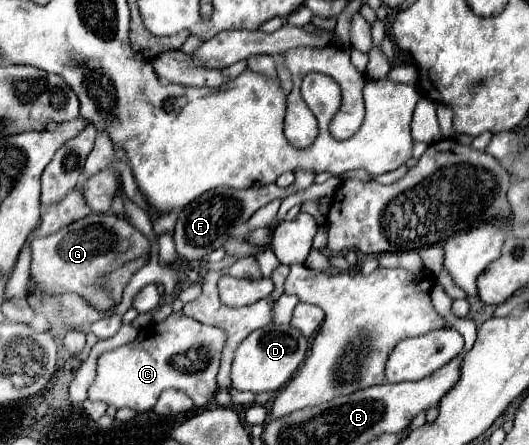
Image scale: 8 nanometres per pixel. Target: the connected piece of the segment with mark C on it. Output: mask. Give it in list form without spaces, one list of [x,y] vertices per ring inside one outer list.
[[[171,313],[163,323],[155,323],[143,331],[133,343],[107,351],[97,361],[97,377],[89,387],[91,401],[103,401],[117,409],[129,407],[149,411],[155,407],[165,389],[185,391],[197,407],[207,405],[217,391],[217,371],[221,351],[225,347],[225,331],[203,325],[185,313]]]

